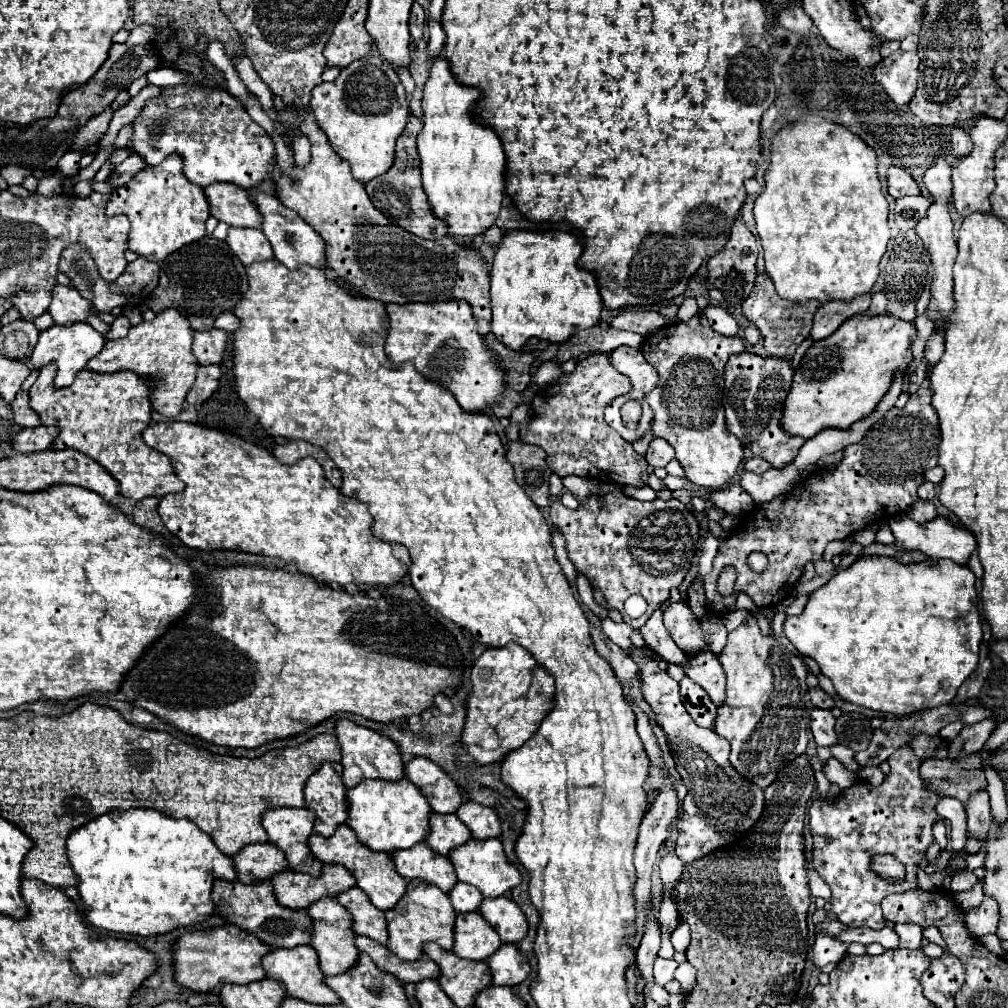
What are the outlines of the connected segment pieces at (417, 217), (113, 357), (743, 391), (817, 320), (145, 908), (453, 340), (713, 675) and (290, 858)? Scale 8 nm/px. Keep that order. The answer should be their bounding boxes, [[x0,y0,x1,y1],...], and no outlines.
[[365,116,449,240],[87,308,199,418],[725,352,803,466],[811,296,871,340],[67,808,235,936],[385,300,507,414],[683,652,725,708],[261,808,321,876]]

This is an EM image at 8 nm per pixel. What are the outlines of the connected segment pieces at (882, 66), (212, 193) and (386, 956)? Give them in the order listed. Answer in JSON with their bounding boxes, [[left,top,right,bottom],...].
[[873,50,919,106],[205,184,261,228],[355,936,439,982]]

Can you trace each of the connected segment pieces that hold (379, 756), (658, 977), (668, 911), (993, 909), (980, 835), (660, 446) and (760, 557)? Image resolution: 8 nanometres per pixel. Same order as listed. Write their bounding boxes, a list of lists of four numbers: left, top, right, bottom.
[[335,720,403,788],[653,958,677,986],[659,896,681,932],[965,898,999,938],[965,792,991,842],[645,438,675,468],[747,552,767,572]]

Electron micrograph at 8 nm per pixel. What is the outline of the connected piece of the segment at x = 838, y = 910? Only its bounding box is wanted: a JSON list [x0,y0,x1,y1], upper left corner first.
[809,746,943,928]

